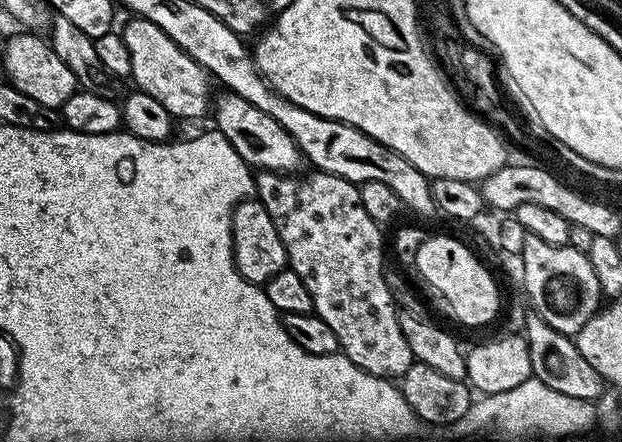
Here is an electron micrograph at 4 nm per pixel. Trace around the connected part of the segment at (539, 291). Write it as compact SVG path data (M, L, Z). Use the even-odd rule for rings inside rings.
M528 235L524 243L524 292L532 303L531 311L554 330L575 337L577 332L602 307L602 293L598 277L589 260L589 253L579 252L568 244L542 242L542 238Z

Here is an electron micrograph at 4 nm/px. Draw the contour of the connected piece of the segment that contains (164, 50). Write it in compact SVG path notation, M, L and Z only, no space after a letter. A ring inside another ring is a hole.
M139 18L129 19L129 24L122 28L126 50L130 50L131 83L139 91L150 94L157 102L166 106L174 118L192 120L209 111L213 85L208 71L201 64L194 62L190 54L182 51L154 22ZM209 84L209 85L208 85ZM212 92L212 93L211 93ZM209 95L209 96L208 96Z

